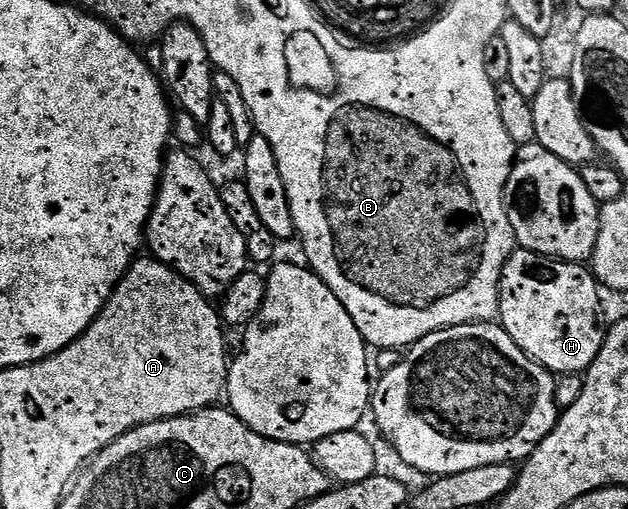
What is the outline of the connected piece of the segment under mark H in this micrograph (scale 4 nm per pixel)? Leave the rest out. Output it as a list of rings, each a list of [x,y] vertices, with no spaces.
[[[515,250],[501,275],[499,323],[518,346],[554,374],[584,374],[599,354],[606,329],[601,328],[601,292],[588,267]]]

